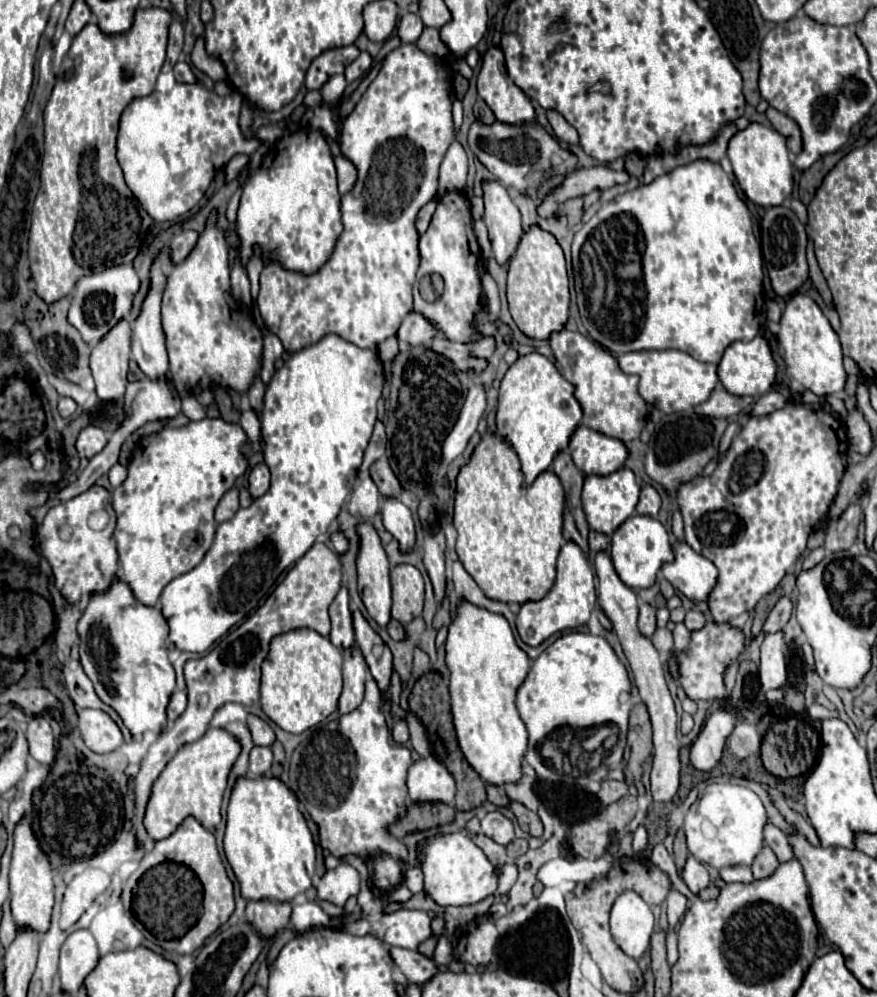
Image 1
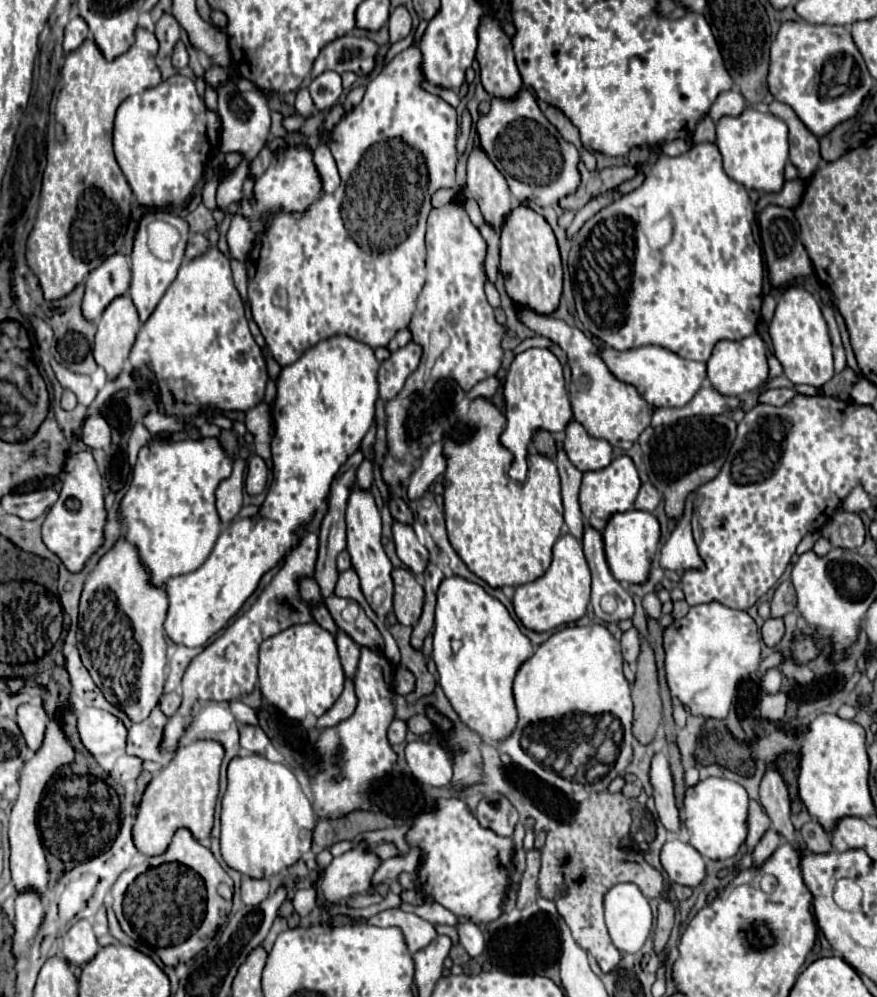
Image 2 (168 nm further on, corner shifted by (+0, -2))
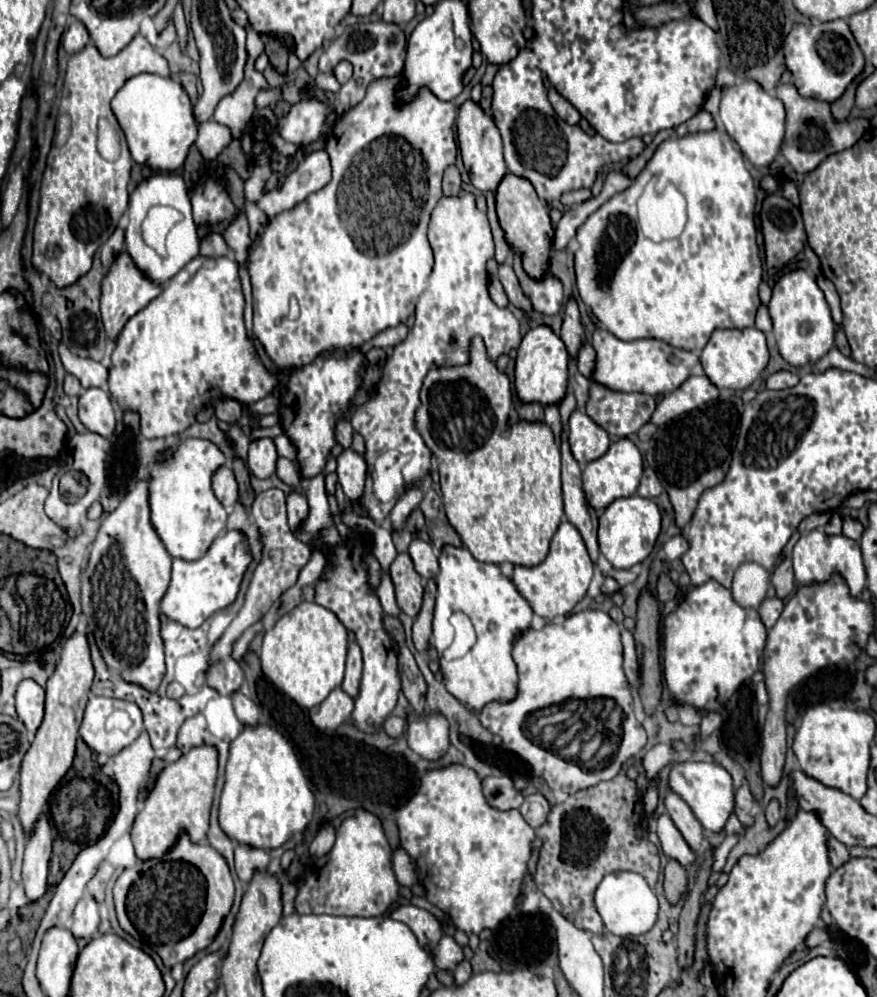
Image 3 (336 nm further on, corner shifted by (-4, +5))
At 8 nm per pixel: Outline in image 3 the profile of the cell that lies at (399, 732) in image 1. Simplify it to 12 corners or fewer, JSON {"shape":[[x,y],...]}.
{"shape":[[388,717],[384,731],[390,737],[400,737],[406,721],[400,717]]}

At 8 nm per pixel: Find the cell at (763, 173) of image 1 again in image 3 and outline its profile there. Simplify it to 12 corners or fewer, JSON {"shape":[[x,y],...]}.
{"shape":[[756,81],[722,91],[720,119],[742,155],[770,167],[784,105]]}

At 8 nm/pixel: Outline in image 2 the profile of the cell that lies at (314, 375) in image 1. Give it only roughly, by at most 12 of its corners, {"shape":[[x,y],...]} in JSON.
{"shape":[[322,340],[282,368],[274,482],[198,570],[164,630],[204,646],[296,546],[378,398],[374,350]]}

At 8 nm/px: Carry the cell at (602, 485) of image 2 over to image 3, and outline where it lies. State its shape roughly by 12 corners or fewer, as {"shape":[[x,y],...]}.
{"shape":[[630,439],[582,471],[588,505],[636,495],[642,455]]}

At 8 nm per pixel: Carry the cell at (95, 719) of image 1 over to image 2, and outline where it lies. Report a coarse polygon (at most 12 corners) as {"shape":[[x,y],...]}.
{"shape":[[100,708],[76,714],[92,756],[126,748],[126,726]]}

